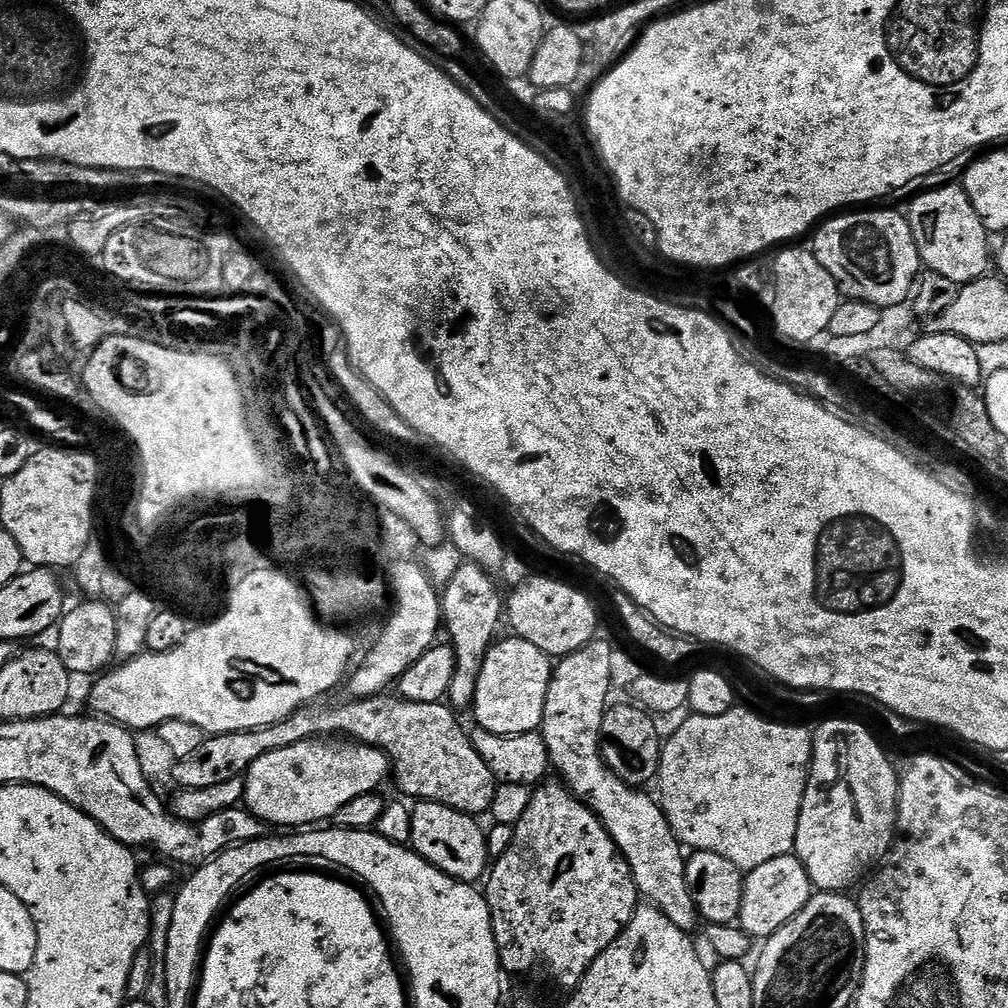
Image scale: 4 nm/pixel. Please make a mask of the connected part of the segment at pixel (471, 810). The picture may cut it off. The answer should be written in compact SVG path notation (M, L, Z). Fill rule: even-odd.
M396 694L371 696L369 700L349 699L347 703L336 704L333 708L316 708L320 706L300 708L290 718L269 728L258 728L254 732L228 732L224 736L209 735L202 742L202 746L198 746L194 754L190 754L190 758L182 758L173 763L172 780L180 790L190 788L206 790L210 786L222 786L230 782L230 778L244 776L251 764L264 754L282 750L283 747L303 740L311 740L321 734L339 734L361 744L369 744L371 748L381 748L390 761L391 775L393 777L396 775L396 784L405 792L403 793L405 797L413 796L413 801L416 802L429 800L435 804L444 804L448 808L477 818L483 817L483 812L484 815L491 813L498 785L496 775L492 773L490 766L486 766L482 754L478 754L478 750L472 744L471 735L467 731L464 733L463 726L456 721L457 713L447 703L415 704L400 699Z

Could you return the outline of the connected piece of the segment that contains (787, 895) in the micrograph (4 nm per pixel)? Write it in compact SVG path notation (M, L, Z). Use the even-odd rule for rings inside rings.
M795 854L762 862L762 866L751 869L745 875L738 927L749 938L770 937L779 928L786 926L786 922L790 922L790 918L794 918L794 914L798 914L802 906L806 906L813 894L814 889L806 874L806 866L802 866Z

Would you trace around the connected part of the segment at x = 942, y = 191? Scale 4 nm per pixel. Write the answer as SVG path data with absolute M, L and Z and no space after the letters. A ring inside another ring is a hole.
M948 184L945 188L932 188L913 198L906 215L918 246L920 263L927 271L942 274L942 278L950 278L950 282L961 286L981 280L989 271L990 233L982 226L982 218L978 218L974 206L970 206L963 187Z

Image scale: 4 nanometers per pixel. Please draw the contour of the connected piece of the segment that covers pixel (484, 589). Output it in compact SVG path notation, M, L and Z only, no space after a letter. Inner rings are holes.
M465 562L442 592L442 622L446 632L448 628L447 639L458 657L446 700L456 710L471 709L478 690L478 674L482 674L486 654L497 639L496 627L502 624L502 596L500 600L500 592L492 580L495 579L479 565Z

